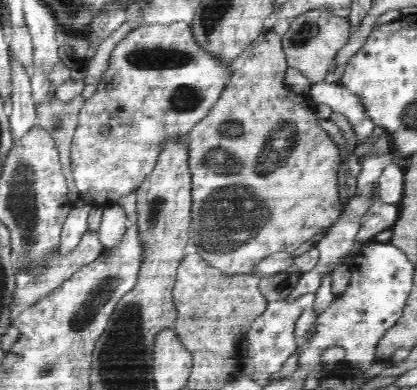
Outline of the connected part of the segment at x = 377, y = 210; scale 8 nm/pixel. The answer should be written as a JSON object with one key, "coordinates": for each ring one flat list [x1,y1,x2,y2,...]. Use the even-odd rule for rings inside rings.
{"coordinates":[[379,185,374,189,374,203,361,219,361,226,356,236,356,244,365,245,374,240,380,231,390,229,400,215,399,204,384,203,380,197]]}

